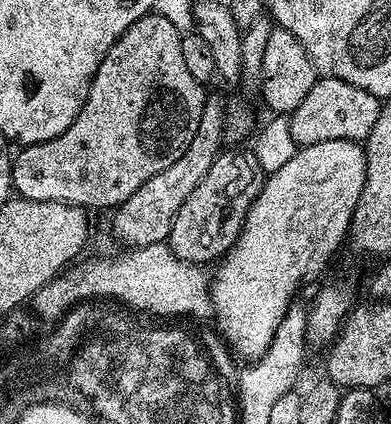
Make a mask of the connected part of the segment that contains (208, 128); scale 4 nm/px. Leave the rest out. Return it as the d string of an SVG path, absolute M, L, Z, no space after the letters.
M211 92L204 103L204 111L200 111L200 127L188 143L188 151L172 167L160 171L160 175L152 175L136 195L128 195L124 203L113 210L114 237L123 241L126 247L139 249L157 241L165 242L172 231L172 223L176 219L176 211L184 207L184 199L196 191L200 179L208 175L208 167L212 167L215 157L224 149L224 134L226 132L226 114L228 104L218 93Z

